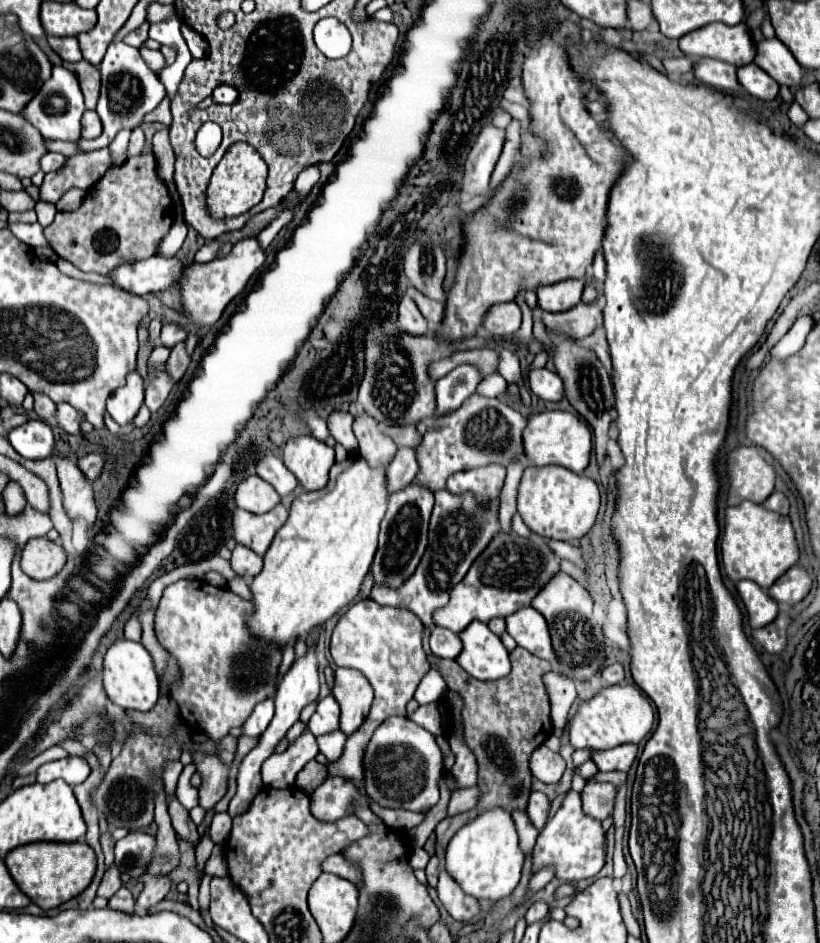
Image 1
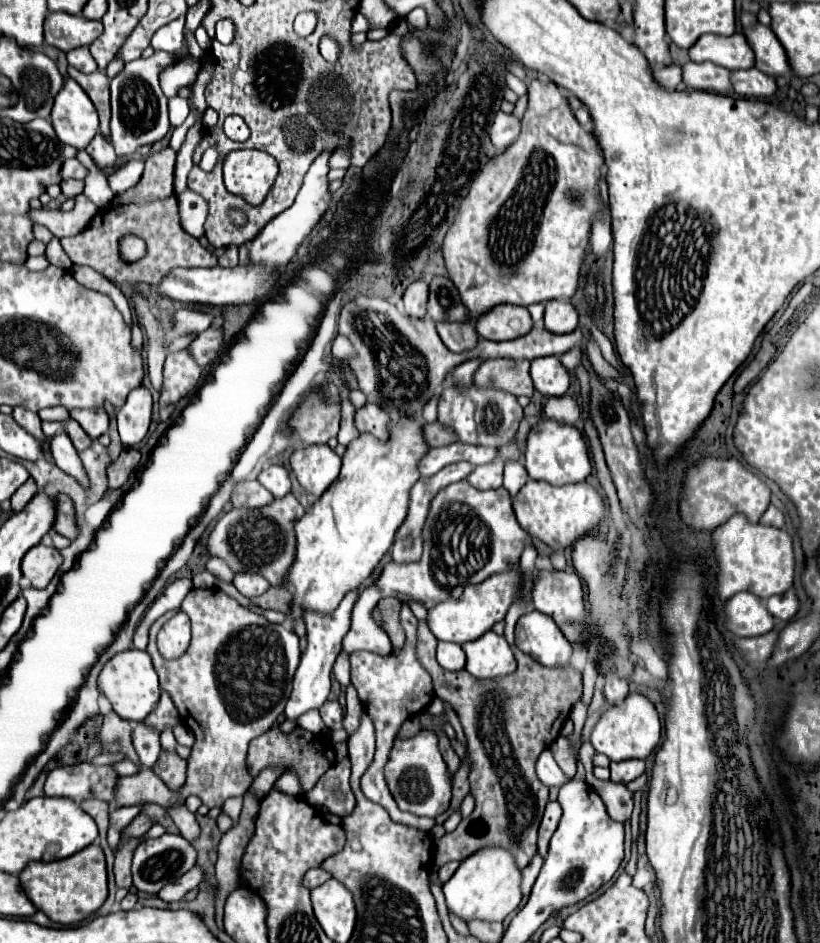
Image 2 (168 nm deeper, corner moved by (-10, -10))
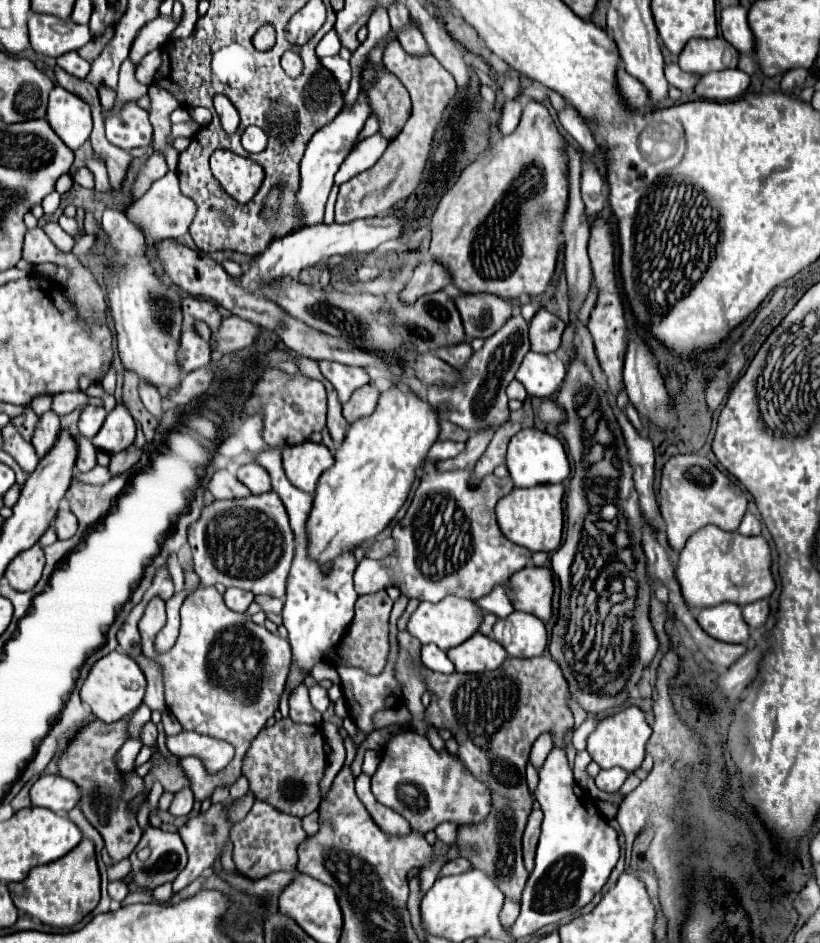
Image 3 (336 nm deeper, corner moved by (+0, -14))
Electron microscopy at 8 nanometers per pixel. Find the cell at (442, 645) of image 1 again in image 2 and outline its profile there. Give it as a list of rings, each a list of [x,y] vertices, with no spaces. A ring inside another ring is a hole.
[[[439,642],[437,662],[445,670],[461,670],[461,668],[465,668],[465,652],[461,646],[457,646],[453,642]]]

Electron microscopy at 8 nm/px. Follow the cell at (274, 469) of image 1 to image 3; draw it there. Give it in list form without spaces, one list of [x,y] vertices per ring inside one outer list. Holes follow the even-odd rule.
[[[245,464],[239,468],[237,478],[253,492],[253,494],[265,494],[271,490],[271,478],[269,472],[259,464]]]

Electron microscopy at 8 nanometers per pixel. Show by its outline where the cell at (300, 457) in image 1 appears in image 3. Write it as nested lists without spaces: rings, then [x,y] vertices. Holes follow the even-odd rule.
[[[307,440],[299,446],[283,448],[283,468],[289,482],[307,494],[315,492],[319,476],[329,466],[333,466],[333,456],[323,444]]]

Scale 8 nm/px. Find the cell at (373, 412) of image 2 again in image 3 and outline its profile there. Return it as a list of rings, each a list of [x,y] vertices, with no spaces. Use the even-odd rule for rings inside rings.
[[[371,384],[355,390],[353,396],[349,398],[349,402],[343,404],[343,418],[349,424],[353,424],[355,420],[359,420],[363,416],[369,416],[375,410],[377,400],[379,400],[379,390]]]

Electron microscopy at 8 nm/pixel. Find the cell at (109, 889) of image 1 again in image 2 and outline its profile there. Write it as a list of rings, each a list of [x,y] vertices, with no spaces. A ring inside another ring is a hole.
[[[125,838],[125,842],[121,842],[121,846],[115,852],[115,882],[119,888],[131,888],[131,858],[135,848],[141,844],[141,838]]]

